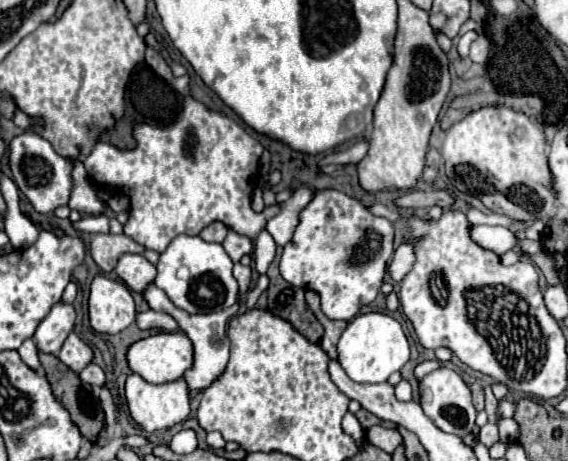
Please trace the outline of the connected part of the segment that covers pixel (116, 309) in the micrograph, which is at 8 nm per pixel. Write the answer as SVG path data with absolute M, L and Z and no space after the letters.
M97 275L89 295L91 327L99 333L119 333L135 321L135 301L131 291L105 275Z

